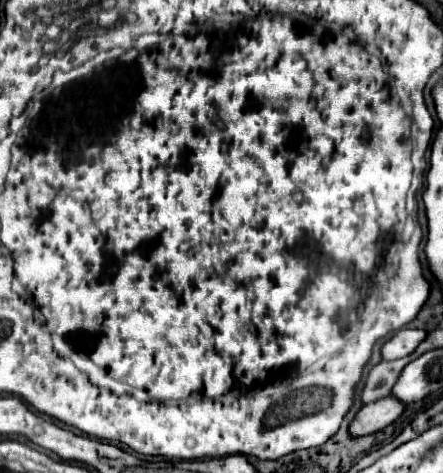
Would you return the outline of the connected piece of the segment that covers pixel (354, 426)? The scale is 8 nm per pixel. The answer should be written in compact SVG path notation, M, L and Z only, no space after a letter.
M390 395L376 403L368 403L356 413L354 421L348 425L348 433L352 437L372 435L372 433L384 429L386 425L390 425L402 411L404 411L404 405L398 403L398 399L394 399Z

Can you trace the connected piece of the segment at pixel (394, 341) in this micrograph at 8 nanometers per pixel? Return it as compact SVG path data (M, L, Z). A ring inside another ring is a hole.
M400 329L392 339L388 339L380 353L382 353L382 361L392 361L392 359L400 359L410 355L426 337L426 331L420 329Z

